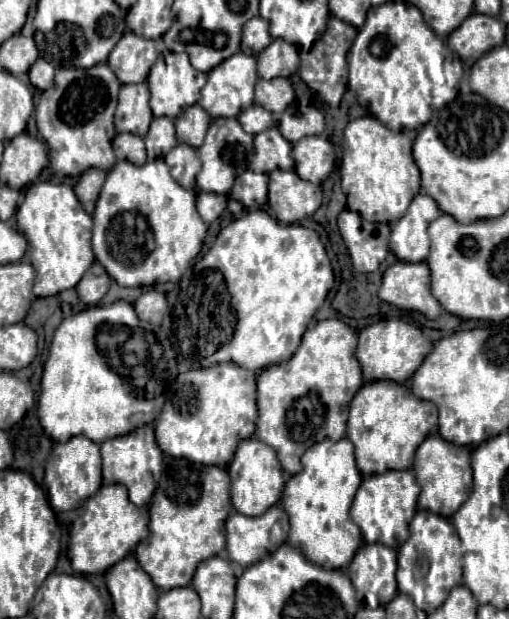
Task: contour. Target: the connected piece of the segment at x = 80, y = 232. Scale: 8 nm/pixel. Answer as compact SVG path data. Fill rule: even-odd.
M39 182L29 186L17 210L17 228L27 238L27 256L35 268L33 296L55 296L75 288L87 268L95 262L91 250L91 216L83 212L73 188L65 184Z

